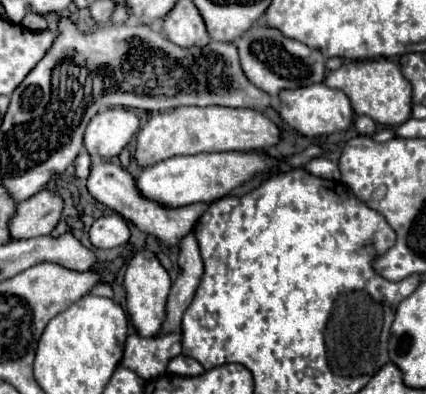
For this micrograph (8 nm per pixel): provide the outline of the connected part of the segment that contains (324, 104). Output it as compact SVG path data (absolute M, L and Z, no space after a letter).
M324 83L306 85L302 89L282 89L282 93L278 93L278 99L280 99L278 113L280 113L282 121L306 137L346 131L354 121L354 111L352 111L350 99L342 91L330 89Z

